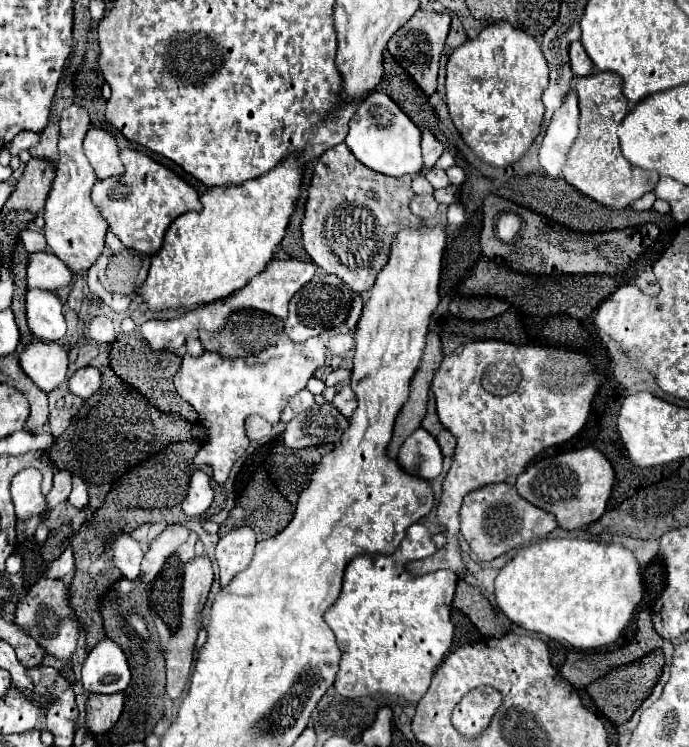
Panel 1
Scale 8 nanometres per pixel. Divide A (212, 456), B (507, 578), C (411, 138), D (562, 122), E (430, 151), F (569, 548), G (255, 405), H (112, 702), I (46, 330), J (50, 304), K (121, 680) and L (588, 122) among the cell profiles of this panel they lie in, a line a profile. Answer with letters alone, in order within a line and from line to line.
A G
B F
C
D
E
H
I J
K
L

